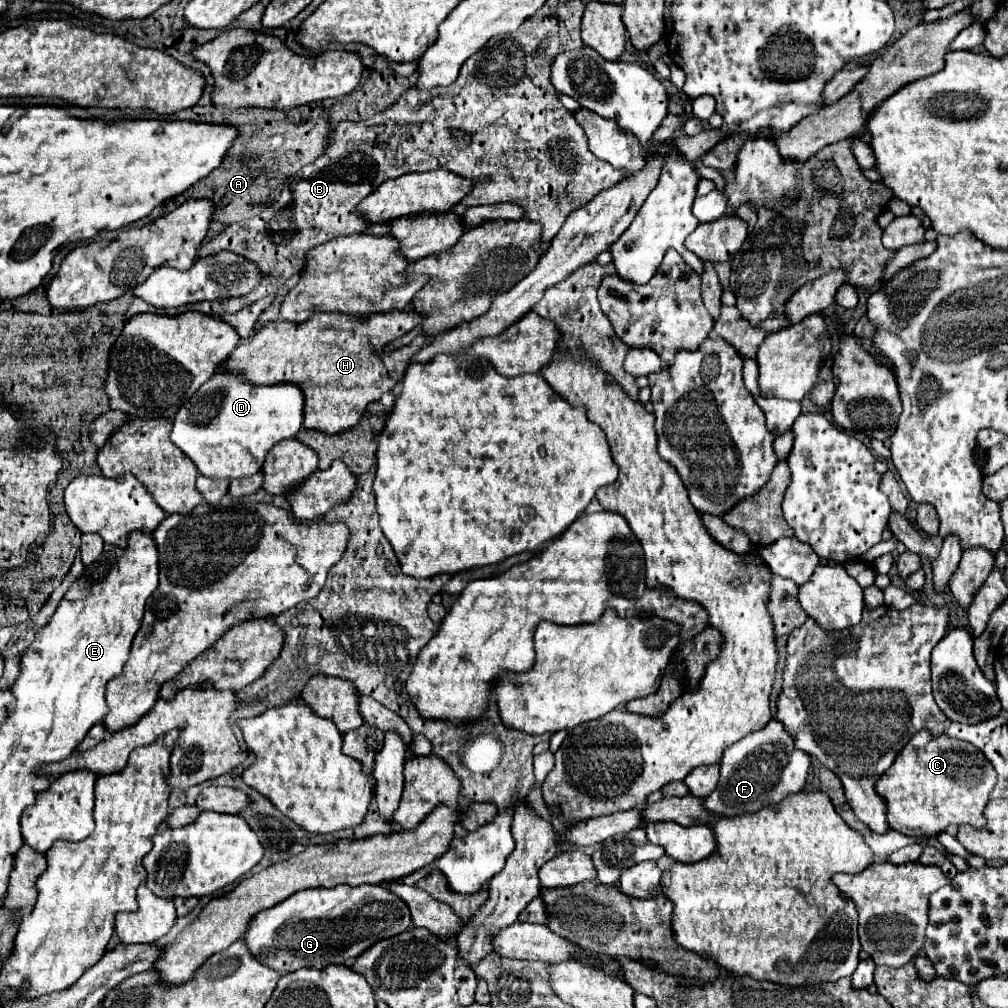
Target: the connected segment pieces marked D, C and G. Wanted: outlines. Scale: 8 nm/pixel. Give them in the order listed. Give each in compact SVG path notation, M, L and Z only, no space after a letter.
M219 367L211 381L199 387L199 393L187 401L179 409L179 413L173 419L173 431L171 441L197 465L197 469L211 479L243 479L251 477L257 471L261 471L261 465L265 461L265 455L271 451L271 447L283 439L291 439L301 431L303 425L303 391L299 385L291 383L277 383L269 387L259 387L245 383L241 375L235 375L227 371L225 367Z
M925 729L909 739L875 787L885 801L887 823L893 831L911 837L929 837L945 831L949 825L967 823L971 827L983 827L983 809L995 783L997 773L979 749L947 737L947 733L933 737Z
M337 885L331 889L307 889L307 891L297 891L283 903L259 913L251 923L245 933L245 941L249 951L267 967L275 969L279 975L293 973L303 967L311 969L323 969L331 963L339 965L351 965L355 957L359 957L365 949L369 949L373 943L395 937L397 933L407 931L413 925L411 913L407 909L407 903L401 897L395 897L389 889L383 885Z

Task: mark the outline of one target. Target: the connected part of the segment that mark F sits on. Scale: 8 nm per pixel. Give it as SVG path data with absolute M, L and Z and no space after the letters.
M771 719L765 729L747 735L723 753L719 783L715 791L703 799L703 807L709 813L715 813L715 817L737 817L759 811L765 805L775 805L805 787L809 765L809 755L795 747L793 739L783 729L783 723Z

